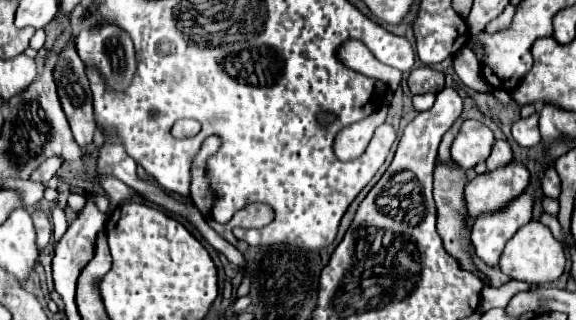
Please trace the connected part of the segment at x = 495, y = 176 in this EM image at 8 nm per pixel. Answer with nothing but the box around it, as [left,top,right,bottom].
[465,161,529,219]

